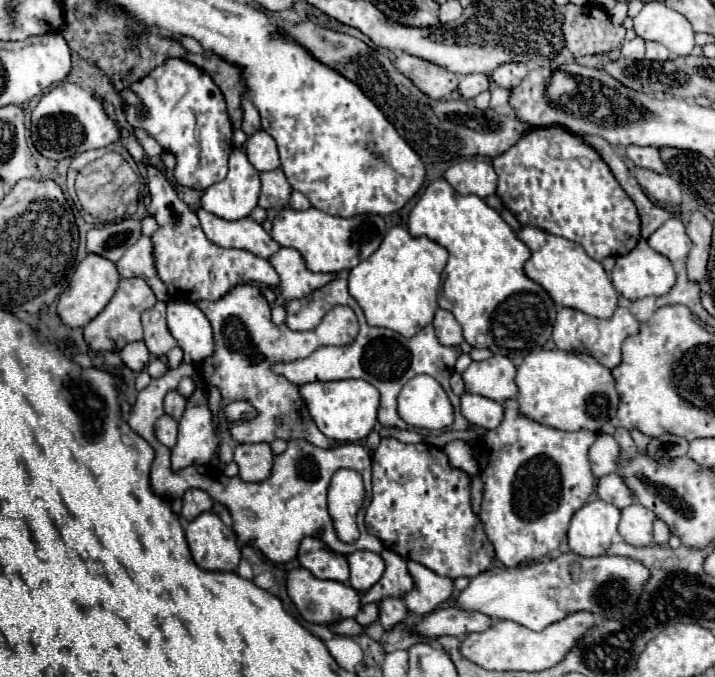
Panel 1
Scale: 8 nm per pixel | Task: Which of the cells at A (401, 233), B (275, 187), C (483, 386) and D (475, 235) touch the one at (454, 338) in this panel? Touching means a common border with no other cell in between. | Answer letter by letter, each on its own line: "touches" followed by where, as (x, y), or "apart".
A: touches (434, 315)
B: apart
C: apart
D: touches (455, 319)

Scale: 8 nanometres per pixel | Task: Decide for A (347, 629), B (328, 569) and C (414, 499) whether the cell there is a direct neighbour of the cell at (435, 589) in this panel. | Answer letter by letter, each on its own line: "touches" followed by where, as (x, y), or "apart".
A: apart
B: apart
C: touches (430, 569)

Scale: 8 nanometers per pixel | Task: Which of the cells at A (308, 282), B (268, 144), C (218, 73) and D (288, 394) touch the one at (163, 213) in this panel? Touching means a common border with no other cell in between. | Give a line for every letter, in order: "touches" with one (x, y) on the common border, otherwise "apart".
A: touches (275, 270)
B: apart
C: apart
D: touches (226, 291)

